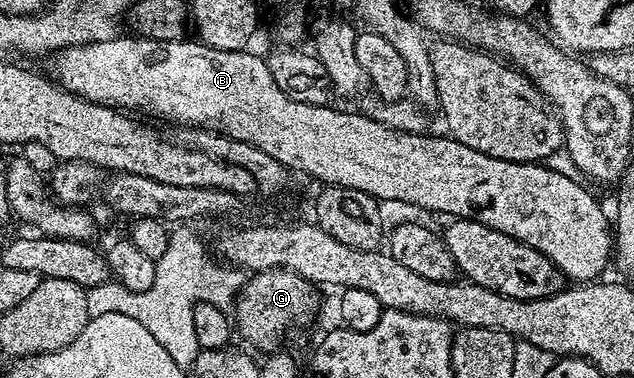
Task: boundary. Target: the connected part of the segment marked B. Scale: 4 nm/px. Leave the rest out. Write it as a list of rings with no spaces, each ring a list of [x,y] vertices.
[[[106,37],[96,39],[93,43],[80,43],[74,47],[60,48],[56,52],[56,82],[73,95],[83,97],[92,103],[104,103],[105,106],[114,109],[138,107],[139,110],[146,111],[149,115],[158,115],[159,118],[170,119],[173,123],[185,123],[181,125],[189,129],[218,131],[221,135],[229,135],[232,139],[250,143],[259,149],[263,149],[263,153],[271,153],[271,157],[275,157],[275,161],[279,161],[285,167],[288,167],[290,172],[297,173],[297,171],[302,171],[305,175],[314,175],[315,178],[322,179],[320,182],[325,185],[359,189],[363,193],[373,196],[378,201],[390,199],[393,203],[414,203],[415,206],[422,207],[425,211],[438,211],[441,215],[449,215],[448,217],[474,219],[491,229],[495,229],[499,233],[507,233],[511,238],[519,240],[520,243],[526,243],[531,249],[543,253],[561,270],[563,275],[573,281],[596,280],[600,276],[597,274],[605,266],[610,266],[611,256],[614,254],[614,232],[611,230],[610,216],[605,216],[605,211],[597,204],[596,197],[587,188],[580,187],[573,175],[565,175],[563,172],[553,171],[548,165],[542,165],[537,161],[512,163],[510,159],[491,157],[487,153],[479,153],[475,149],[463,145],[458,139],[452,137],[440,139],[437,135],[429,135],[430,133],[413,134],[411,132],[396,131],[394,128],[389,128],[387,125],[368,119],[362,113],[348,115],[345,111],[336,111],[333,105],[291,101],[291,97],[287,97],[287,93],[283,93],[283,89],[279,89],[279,85],[275,85],[275,77],[271,77],[271,69],[267,69],[264,58],[252,56],[246,49],[224,51],[223,49],[208,47],[206,43],[200,41],[189,43],[190,41],[182,41],[180,39],[168,43],[167,41],[155,41],[154,39],[143,39],[140,37],[128,37],[129,39],[113,38]]]

